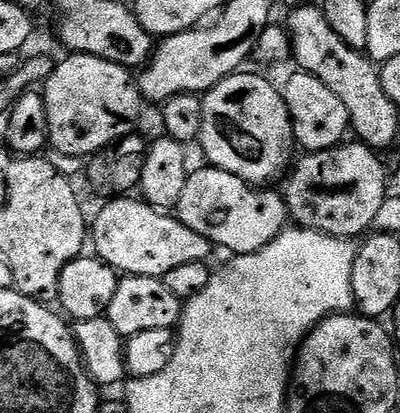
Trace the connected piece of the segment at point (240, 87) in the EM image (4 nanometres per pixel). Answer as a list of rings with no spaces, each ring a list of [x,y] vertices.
[[[244,74],[218,81],[203,96],[203,127],[198,147],[204,150],[208,158],[205,160],[211,166],[234,173],[234,177],[247,183],[268,185],[275,175],[283,176],[293,162],[292,118],[279,86],[260,75]]]

